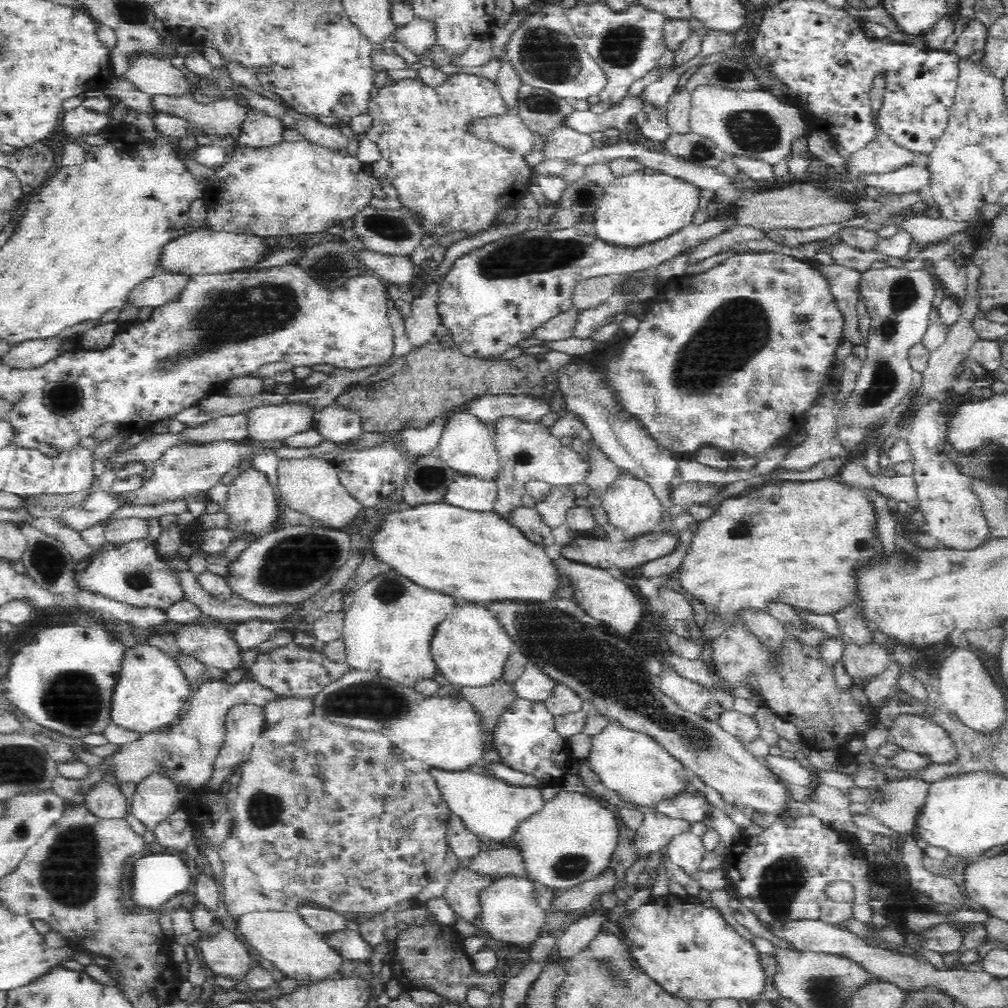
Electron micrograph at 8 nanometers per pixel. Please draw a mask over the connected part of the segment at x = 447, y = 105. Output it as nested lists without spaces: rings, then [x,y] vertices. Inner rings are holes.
[[[460,73],[456,75],[451,74],[446,84],[432,88],[430,85],[424,84],[419,78],[416,79],[401,79],[399,81],[389,81],[384,87],[379,89],[378,96],[371,98],[368,104],[367,113],[373,118],[372,126],[362,138],[366,138],[378,145],[384,159],[391,162],[390,170],[387,172],[388,178],[395,184],[399,200],[402,206],[406,207],[410,213],[419,217],[423,227],[429,235],[433,236],[435,227],[447,225],[454,231],[468,231],[469,235],[474,235],[478,230],[484,230],[494,224],[494,220],[498,211],[513,208],[520,200],[522,200],[528,187],[530,186],[530,170],[526,165],[526,161],[522,157],[514,156],[510,151],[504,150],[500,145],[490,141],[476,139],[472,135],[466,135],[464,126],[468,120],[472,118],[480,118],[482,116],[498,116],[505,114],[506,104],[502,101],[500,92],[496,83],[490,81],[486,77]]]

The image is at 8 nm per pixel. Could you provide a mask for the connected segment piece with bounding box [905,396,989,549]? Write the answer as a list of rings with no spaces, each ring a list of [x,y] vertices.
[[[926,398],[924,404],[913,411],[909,430],[905,433],[911,456],[915,459],[913,481],[916,483],[917,505],[925,518],[922,529],[934,541],[945,541],[948,548],[976,548],[988,540],[989,527],[980,509],[982,503],[969,486],[970,477],[957,471],[956,464],[952,464],[948,456],[942,452],[945,430],[938,419],[941,404],[942,398]]]

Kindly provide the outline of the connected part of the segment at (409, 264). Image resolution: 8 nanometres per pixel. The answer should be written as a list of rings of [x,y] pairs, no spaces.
[[[366,251],[361,254],[361,261],[367,264],[372,272],[376,272],[378,276],[382,276],[394,285],[410,283],[415,276],[416,256],[386,256],[374,251]]]

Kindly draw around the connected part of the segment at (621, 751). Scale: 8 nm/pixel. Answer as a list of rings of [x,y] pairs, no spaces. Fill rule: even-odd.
[[[611,722],[610,726],[600,734],[591,737],[591,749],[586,760],[595,777],[598,776],[608,790],[615,792],[622,799],[622,802],[636,804],[640,810],[643,808],[655,808],[658,804],[672,802],[672,800],[680,798],[688,790],[688,784],[691,781],[690,776],[695,775],[694,772],[674,758],[664,746],[652,737],[641,732],[628,730],[620,723],[614,722]]]

